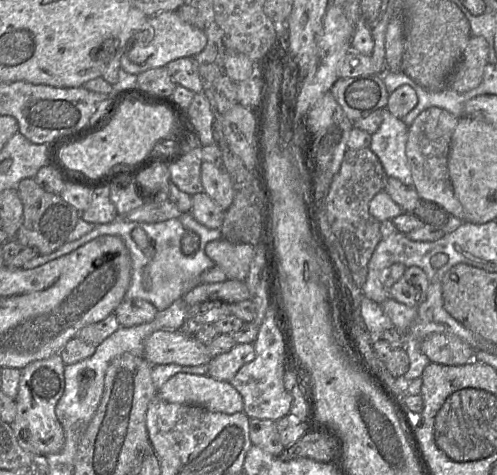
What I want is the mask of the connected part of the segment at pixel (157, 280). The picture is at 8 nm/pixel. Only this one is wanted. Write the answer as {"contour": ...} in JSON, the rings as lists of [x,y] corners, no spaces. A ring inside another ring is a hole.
{"contour":[[[190,212],[182,213],[178,218],[172,218],[158,223],[143,223],[128,221],[121,216],[109,223],[97,224],[81,238],[68,241],[59,249],[47,255],[38,254],[23,265],[23,269],[33,269],[61,256],[69,254],[77,247],[101,236],[114,235],[120,237],[131,259],[131,282],[125,294],[125,299],[142,299],[151,303],[158,311],[168,308],[177,299],[182,298],[199,284],[201,274],[215,265],[214,261],[205,251],[206,245],[215,240],[222,239],[221,229],[211,229],[195,220]],[[191,230],[199,236],[197,251],[186,255],[182,249],[182,238]],[[145,278],[152,279],[152,287],[147,290],[143,286]]]}

